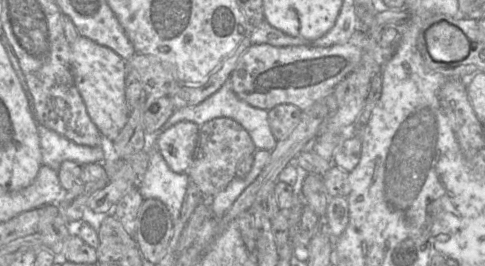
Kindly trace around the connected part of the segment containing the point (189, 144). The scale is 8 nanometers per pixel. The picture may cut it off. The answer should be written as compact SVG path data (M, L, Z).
M180 121L161 132L156 148L168 167L176 173L187 173L198 143L199 126L193 122Z

